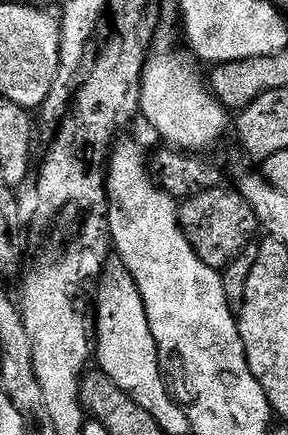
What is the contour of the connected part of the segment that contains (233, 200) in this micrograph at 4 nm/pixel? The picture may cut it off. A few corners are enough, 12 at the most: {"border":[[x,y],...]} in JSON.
{"border":[[210,187],[179,209],[197,257],[230,266],[261,231],[238,189]]}

